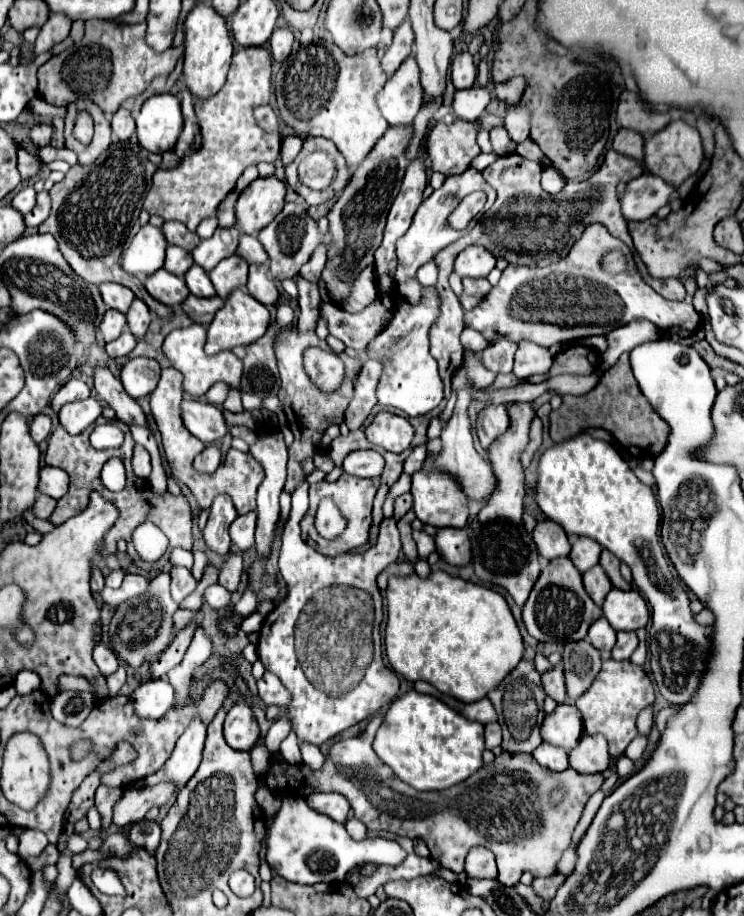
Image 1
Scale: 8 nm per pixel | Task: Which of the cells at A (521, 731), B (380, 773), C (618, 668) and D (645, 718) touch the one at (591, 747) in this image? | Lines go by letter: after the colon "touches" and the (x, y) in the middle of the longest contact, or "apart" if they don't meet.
A: apart
B: touches (583, 773)
C: touches (607, 741)
D: apart

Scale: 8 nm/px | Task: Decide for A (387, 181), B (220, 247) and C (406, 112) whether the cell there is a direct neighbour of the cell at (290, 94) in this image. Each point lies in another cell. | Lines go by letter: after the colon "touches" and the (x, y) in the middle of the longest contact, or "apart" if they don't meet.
A: touches (371, 150)
B: apart
C: touches (377, 104)

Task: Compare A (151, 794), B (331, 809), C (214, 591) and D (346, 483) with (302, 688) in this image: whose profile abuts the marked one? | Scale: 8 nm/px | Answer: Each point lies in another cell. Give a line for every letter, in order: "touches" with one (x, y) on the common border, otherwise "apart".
A: apart
B: apart
C: apart
D: touches (304, 515)

